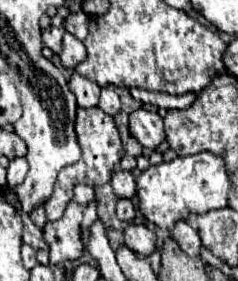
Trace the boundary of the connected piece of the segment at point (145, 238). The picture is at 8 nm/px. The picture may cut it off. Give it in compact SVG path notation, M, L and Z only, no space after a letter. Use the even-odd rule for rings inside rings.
M130 223L124 231L124 239L126 239L126 247L140 257L152 255L156 251L156 233L150 231L146 225Z

